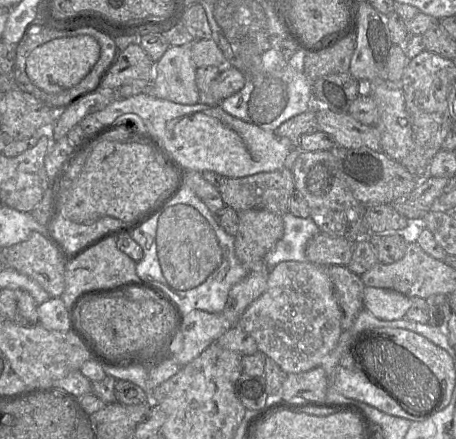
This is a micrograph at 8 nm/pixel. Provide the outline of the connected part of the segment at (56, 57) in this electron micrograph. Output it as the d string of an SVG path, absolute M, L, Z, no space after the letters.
M89 35L59 37L31 51L26 59L26 74L38 89L55 94L79 84L92 70L100 57L100 45Z

